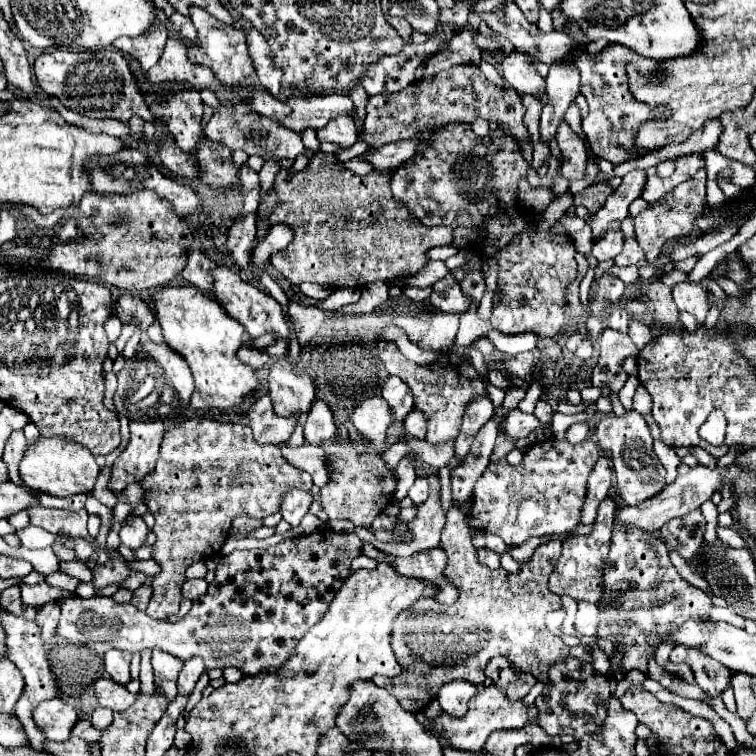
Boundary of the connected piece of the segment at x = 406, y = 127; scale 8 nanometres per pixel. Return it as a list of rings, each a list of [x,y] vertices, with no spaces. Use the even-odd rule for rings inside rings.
[[[454,65],[449,70],[440,72],[434,80],[418,80],[408,84],[400,92],[370,98],[366,110],[368,116],[359,139],[366,141],[368,148],[418,136],[426,126],[472,122],[476,118],[502,122],[502,130],[506,130],[506,134],[514,136],[518,142],[528,138],[528,130],[522,124],[526,108],[522,104],[520,94],[498,90],[492,82],[484,78],[484,74],[476,65]]]

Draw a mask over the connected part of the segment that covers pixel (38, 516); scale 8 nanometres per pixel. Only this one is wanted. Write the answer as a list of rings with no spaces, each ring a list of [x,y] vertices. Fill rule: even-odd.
[[[34,506],[26,510],[30,523],[34,526],[48,528],[52,534],[68,534],[68,536],[81,537],[91,543],[96,552],[99,545],[95,537],[91,537],[87,531],[88,512],[85,508],[79,511],[50,510],[42,506]]]

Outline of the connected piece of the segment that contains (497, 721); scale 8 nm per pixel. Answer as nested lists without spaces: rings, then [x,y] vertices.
[[[496,686],[484,688],[478,692],[468,706],[468,712],[460,718],[452,718],[446,712],[434,718],[434,728],[430,730],[436,738],[446,738],[450,740],[450,748],[454,750],[466,750],[466,752],[480,752],[484,748],[486,738],[494,730],[510,730],[510,728],[520,728],[528,722],[534,722],[538,717],[538,709],[534,704],[526,705],[524,702],[508,702],[506,694],[498,690]]]

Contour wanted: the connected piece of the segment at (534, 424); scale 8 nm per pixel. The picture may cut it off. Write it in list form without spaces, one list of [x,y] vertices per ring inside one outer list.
[[[520,410],[510,412],[510,416],[504,422],[504,430],[512,438],[528,438],[542,422],[534,414],[524,414]]]

